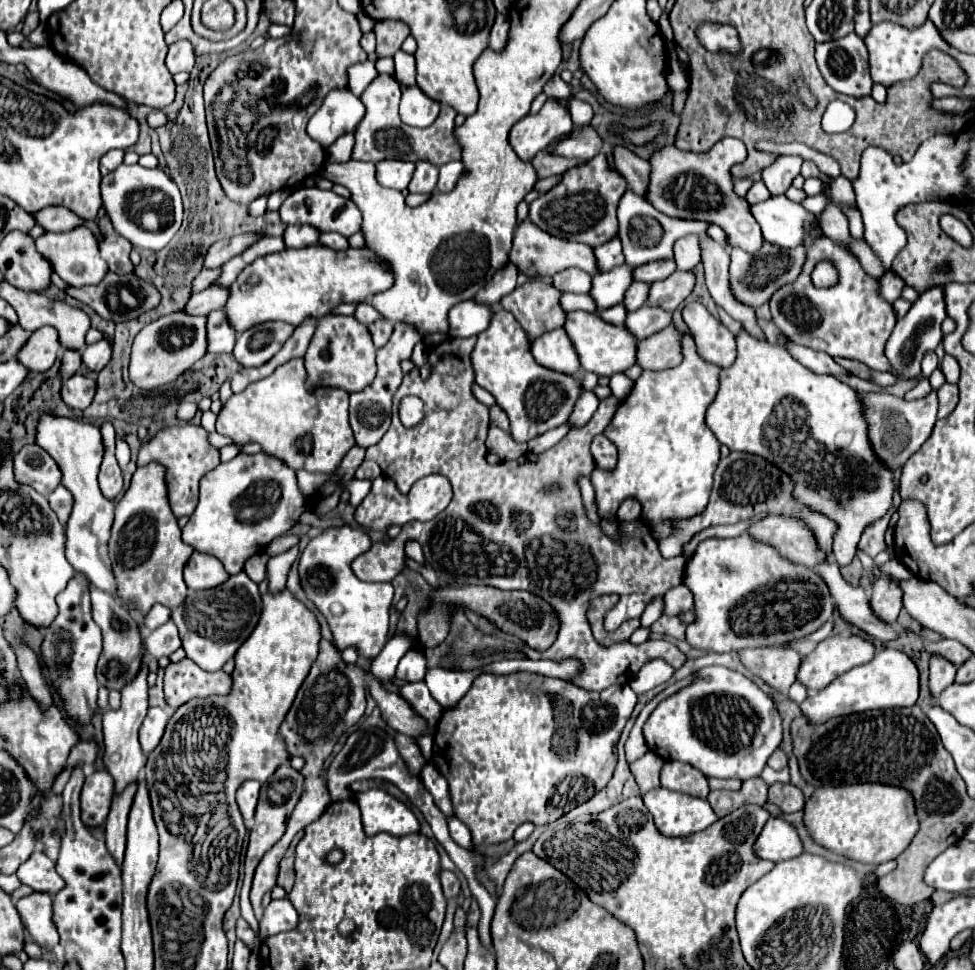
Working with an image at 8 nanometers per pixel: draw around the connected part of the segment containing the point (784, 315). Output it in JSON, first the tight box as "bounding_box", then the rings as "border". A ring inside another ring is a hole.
{"bounding_box":[771,236,897,374],"border":[[[819,236],[807,246],[805,264],[799,278],[781,286],[781,290],[771,296],[773,322],[781,334],[795,344],[827,352],[833,358],[853,358],[873,370],[894,374],[885,356],[885,342],[889,340],[897,320],[893,306],[879,294],[879,288],[879,278],[869,276],[861,268],[857,256],[845,244],[839,244],[827,236]],[[823,258],[835,258],[835,266],[839,266],[841,280],[839,286],[833,286],[831,290],[819,290],[811,282],[811,270],[815,268],[815,262]]]}

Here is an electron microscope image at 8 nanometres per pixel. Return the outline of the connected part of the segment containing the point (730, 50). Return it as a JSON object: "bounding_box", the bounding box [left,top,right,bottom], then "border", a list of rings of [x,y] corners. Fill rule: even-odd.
{"bounding_box":[697,22,743,56],"border":[[[705,22],[698,27],[697,37],[710,52],[733,54],[733,56],[739,56],[743,52],[743,46],[739,44],[737,38],[737,30],[733,30],[733,26]]]}

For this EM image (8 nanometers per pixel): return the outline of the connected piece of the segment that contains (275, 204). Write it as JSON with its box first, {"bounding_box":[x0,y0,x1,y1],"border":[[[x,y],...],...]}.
{"bounding_box":[267,189,291,211],"border":[[[281,189],[272,192],[268,198],[267,211],[278,210],[290,193],[291,191],[288,189]]]}

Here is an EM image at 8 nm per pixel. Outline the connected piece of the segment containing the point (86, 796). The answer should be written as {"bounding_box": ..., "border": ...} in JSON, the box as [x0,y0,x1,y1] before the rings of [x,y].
{"bounding_box":[81,770,115,826],"border":[[[97,770],[93,776],[85,778],[81,790],[81,820],[85,826],[103,826],[109,814],[115,782],[107,770]]]}

